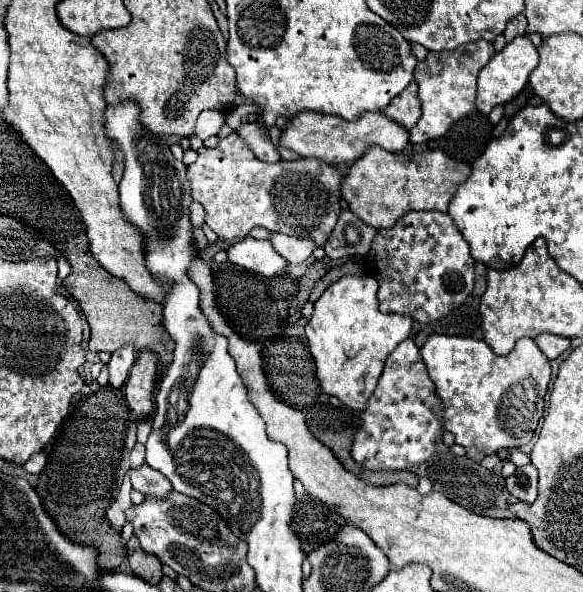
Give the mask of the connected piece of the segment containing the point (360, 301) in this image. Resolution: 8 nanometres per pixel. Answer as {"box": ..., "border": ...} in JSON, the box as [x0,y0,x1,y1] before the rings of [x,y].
{"box":[305,276,413,412],"border":[[[373,276],[339,278],[315,302],[315,312],[305,326],[321,390],[359,412],[367,408],[387,356],[411,334],[413,324],[409,316],[381,314],[377,290],[379,282]]]}

